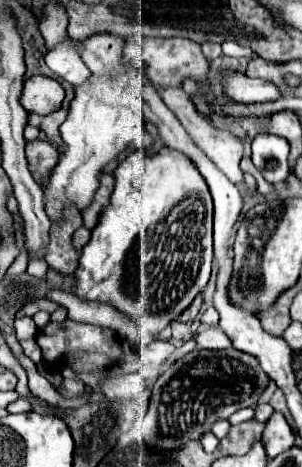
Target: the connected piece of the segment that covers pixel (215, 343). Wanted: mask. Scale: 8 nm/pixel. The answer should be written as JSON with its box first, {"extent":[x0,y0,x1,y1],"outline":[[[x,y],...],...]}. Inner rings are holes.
{"extent":[196,328,230,350],"outline":[[[208,328],[202,334],[196,336],[198,348],[206,348],[206,350],[224,350],[230,348],[230,338],[220,330],[220,328]]]}

